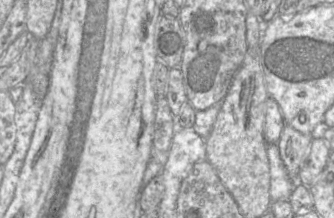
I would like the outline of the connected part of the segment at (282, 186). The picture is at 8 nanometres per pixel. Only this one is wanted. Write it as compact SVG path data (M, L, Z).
M267 144L267 157L269 163L269 172L270 172L270 198L273 202L275 201L288 201L290 195L293 191L293 188L301 185L299 178L293 178L292 181L288 176L288 173L285 169L285 166L280 157L278 144Z

